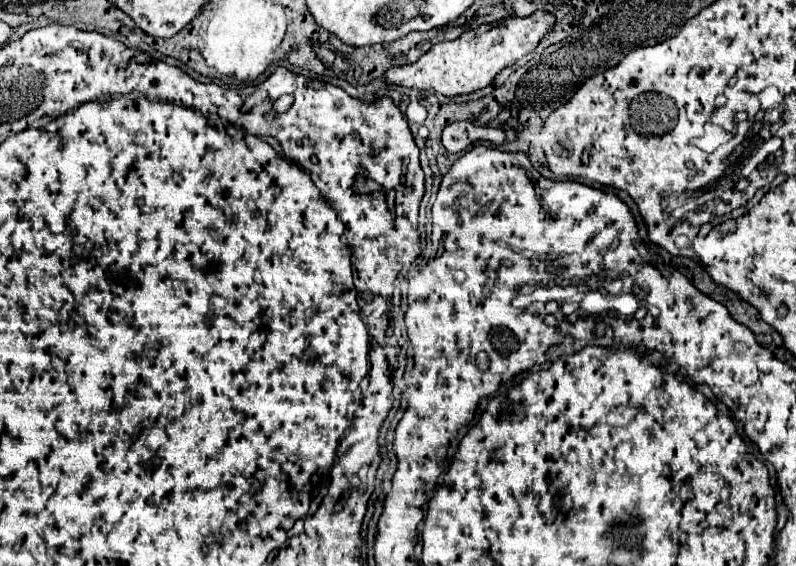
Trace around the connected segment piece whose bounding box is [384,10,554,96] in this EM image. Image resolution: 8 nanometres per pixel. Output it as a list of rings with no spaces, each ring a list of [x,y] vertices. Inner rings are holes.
[[[542,10],[526,18],[508,18],[492,26],[484,24],[476,30],[464,32],[460,38],[452,42],[434,44],[414,64],[386,70],[384,80],[388,84],[398,84],[398,86],[416,88],[416,90],[432,90],[444,96],[470,94],[488,86],[502,68],[514,64],[518,58],[532,52],[538,46],[538,42],[544,38],[548,28],[552,26],[554,26],[554,16]]]

